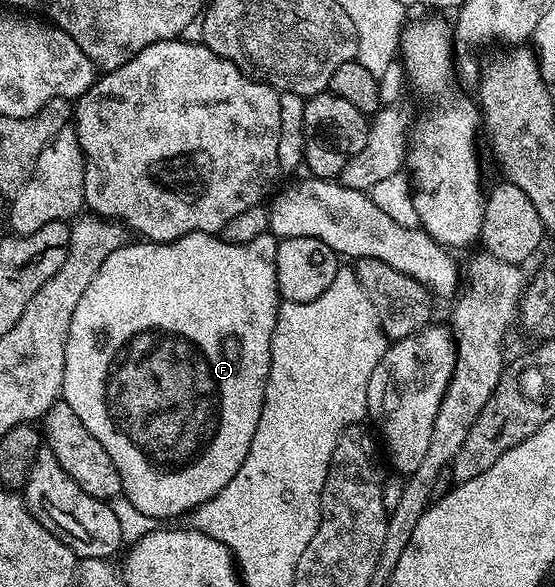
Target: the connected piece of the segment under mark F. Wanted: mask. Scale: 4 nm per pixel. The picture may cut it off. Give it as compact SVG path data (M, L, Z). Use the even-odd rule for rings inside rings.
M192 232L169 244L156 242L126 243L125 247L115 250L99 266L99 274L91 278L75 314L71 317L71 330L65 343L65 369L61 394L63 403L75 410L79 422L91 430L95 442L107 450L115 470L119 470L121 490L126 498L145 516L154 522L169 522L172 516L192 513L203 502L215 498L231 478L235 470L243 466L247 450L251 450L251 438L255 438L255 426L259 426L259 414L263 410L265 383L271 362L271 338L277 321L279 293L277 291L277 246L278 237L266 234L251 238L246 244L228 244L220 235L208 232Z

